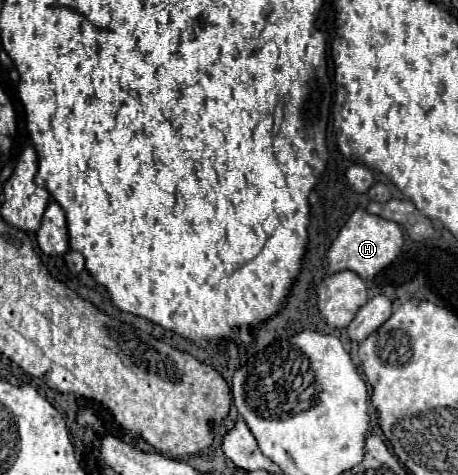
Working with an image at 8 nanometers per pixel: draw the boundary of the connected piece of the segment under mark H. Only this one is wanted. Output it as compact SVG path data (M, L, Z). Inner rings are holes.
M355 209L327 253L329 259L327 273L337 273L347 269L357 273L361 279L373 279L379 271L389 267L397 259L401 247L403 247L403 231L397 223L371 215L365 209Z

